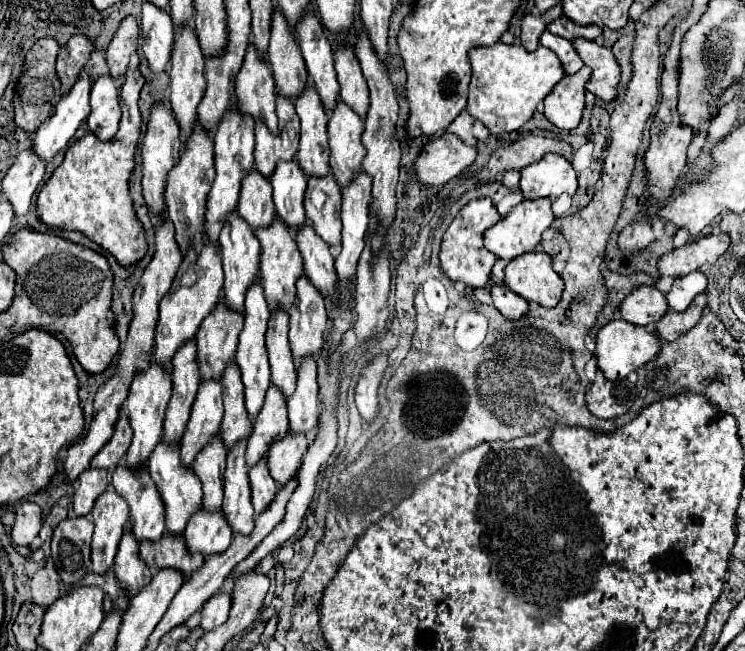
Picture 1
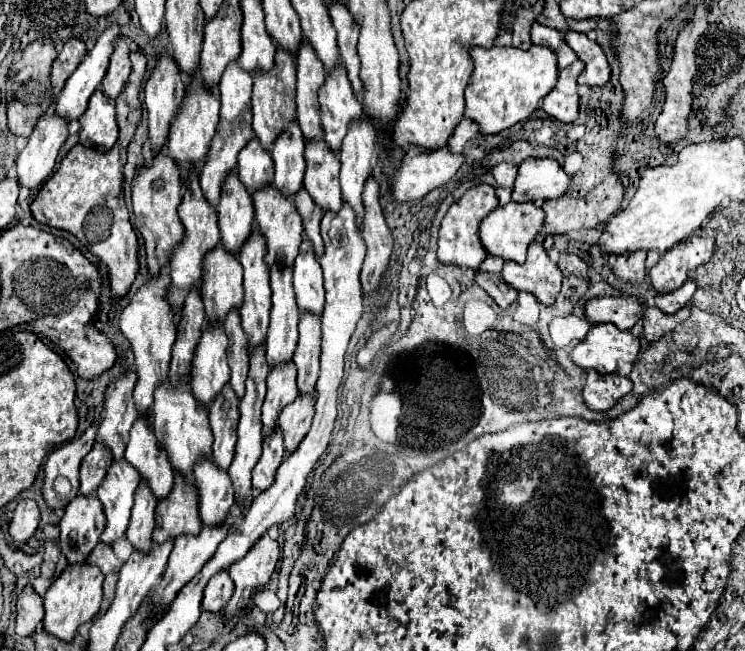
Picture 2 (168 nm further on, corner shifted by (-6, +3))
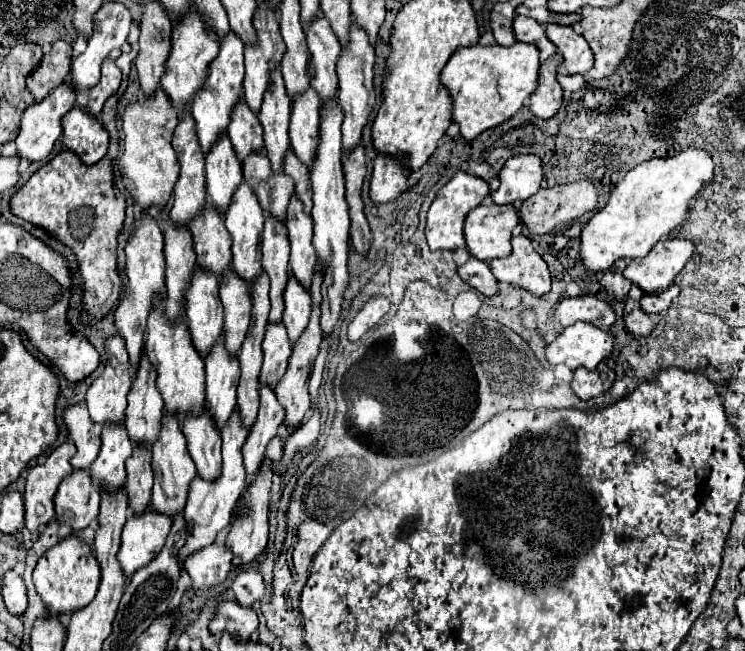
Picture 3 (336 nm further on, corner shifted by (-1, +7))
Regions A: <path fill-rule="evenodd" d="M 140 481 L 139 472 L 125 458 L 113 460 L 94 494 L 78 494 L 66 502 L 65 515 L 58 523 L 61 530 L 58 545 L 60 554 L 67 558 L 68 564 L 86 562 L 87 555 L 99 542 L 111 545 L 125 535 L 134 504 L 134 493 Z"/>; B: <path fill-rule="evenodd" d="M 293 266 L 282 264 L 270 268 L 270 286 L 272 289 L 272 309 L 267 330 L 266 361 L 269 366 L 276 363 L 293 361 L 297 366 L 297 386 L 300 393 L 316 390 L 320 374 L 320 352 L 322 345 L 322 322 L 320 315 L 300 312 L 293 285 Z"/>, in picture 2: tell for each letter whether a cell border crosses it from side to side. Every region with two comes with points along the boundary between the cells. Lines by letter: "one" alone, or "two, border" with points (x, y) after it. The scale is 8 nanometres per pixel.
A: two, border (95, 493), (105, 517), (104, 529), (99, 538), (100, 541)
B: two, border (301, 313), (297, 324), (297, 340), (292, 352), (292, 360)

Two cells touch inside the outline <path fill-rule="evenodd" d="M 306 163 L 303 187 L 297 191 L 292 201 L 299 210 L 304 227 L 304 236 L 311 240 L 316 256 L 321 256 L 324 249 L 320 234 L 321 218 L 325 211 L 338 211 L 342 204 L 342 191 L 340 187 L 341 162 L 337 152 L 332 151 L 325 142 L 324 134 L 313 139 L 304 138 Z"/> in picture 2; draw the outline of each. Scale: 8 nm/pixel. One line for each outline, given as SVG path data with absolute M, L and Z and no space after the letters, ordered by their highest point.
M324 134L313 139L304 138L306 163L303 185L306 191L315 200L320 210L338 211L342 204L342 191L340 187L341 162L337 152L332 151L325 142Z
M304 186L297 191L292 201L301 214L304 236L311 240L316 256L321 256L324 249L323 239L320 234L323 211L320 210L320 207L311 198Z

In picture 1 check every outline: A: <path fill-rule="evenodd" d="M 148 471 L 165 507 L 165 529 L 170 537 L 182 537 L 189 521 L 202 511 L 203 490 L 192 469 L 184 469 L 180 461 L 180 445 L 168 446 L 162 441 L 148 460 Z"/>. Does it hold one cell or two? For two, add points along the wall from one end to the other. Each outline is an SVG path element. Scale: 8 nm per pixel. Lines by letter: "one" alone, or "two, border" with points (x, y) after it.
A: one

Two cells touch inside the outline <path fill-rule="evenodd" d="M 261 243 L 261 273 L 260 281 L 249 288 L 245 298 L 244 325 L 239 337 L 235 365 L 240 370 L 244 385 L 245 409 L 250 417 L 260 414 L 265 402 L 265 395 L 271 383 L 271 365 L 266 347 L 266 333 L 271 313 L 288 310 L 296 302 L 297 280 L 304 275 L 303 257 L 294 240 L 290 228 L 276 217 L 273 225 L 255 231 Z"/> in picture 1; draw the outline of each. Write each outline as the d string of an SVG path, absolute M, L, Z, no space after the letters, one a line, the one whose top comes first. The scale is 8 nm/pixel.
M276 217L276 222L273 225L255 231L259 242L261 243L261 273L260 284L264 291L264 298L267 302L271 313L288 310L296 302L297 298L297 280L300 280L304 275L303 257L301 257L299 248L294 240L294 234L290 228Z
M260 281L249 288L245 298L244 325L239 337L235 365L240 370L244 385L245 409L250 417L254 418L260 414L265 402L265 395L271 383L271 365L266 347L266 333L271 318L271 311L264 298L264 291Z

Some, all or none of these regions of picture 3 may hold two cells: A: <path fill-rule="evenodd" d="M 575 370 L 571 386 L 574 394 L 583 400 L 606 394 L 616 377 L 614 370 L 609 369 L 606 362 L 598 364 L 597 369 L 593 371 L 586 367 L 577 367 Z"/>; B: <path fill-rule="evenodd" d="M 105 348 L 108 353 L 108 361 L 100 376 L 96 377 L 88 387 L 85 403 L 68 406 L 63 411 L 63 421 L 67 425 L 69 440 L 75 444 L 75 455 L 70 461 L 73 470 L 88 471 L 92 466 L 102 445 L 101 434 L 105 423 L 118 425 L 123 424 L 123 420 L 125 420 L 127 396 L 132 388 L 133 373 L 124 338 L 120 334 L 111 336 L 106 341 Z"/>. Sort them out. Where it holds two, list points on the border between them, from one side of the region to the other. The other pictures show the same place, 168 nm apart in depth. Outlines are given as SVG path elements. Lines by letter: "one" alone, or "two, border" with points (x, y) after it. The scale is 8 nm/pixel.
A: one
B: two, border (85, 403), (89, 417), (102, 426)

